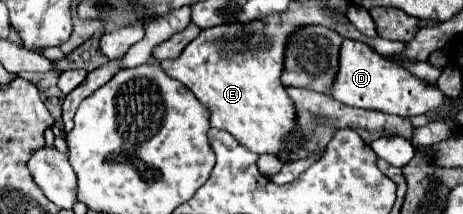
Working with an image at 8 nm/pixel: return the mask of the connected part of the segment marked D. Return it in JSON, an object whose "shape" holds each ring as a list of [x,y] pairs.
{"shape":[[[344,38],[344,42],[340,46],[338,72],[330,86],[330,96],[348,106],[380,110],[380,112],[398,114],[404,118],[426,114],[428,110],[438,108],[438,104],[444,102],[444,98],[446,98],[436,86],[428,86],[426,82],[418,80],[404,68],[398,68],[398,64],[376,54],[368,44],[356,42],[350,38]]]}

